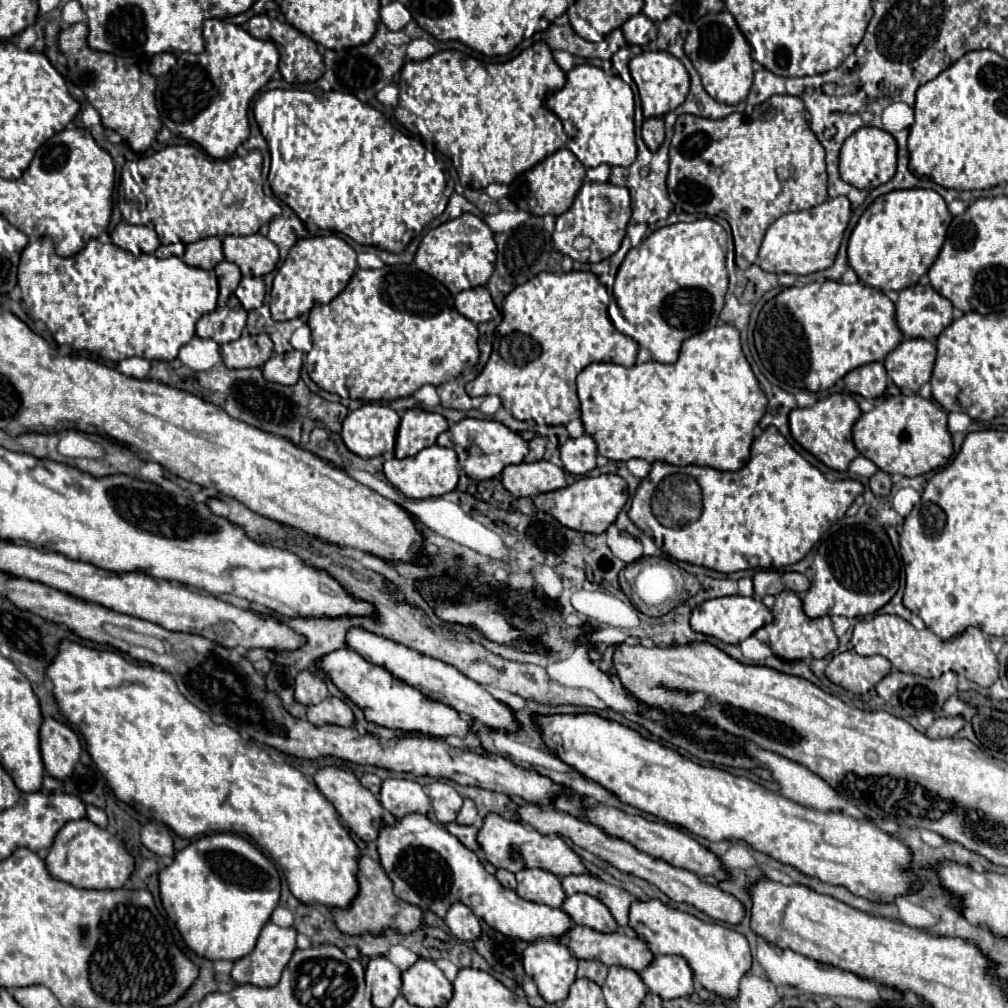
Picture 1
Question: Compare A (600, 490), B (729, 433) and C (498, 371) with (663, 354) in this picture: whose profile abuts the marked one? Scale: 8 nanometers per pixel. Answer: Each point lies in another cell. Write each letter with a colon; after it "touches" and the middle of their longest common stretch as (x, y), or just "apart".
A: apart
B: touches (681, 345)
C: touches (615, 326)

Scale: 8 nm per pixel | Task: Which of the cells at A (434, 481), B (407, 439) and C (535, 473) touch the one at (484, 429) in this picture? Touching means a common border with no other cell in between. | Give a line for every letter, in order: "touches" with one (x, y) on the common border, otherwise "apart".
A: touches (454, 453)
B: touches (441, 433)
C: touches (509, 465)

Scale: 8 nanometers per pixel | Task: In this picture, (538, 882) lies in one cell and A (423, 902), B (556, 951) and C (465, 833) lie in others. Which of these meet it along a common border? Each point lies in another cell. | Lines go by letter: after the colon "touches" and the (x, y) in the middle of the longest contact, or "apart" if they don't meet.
A: touches (535, 902)
B: apart
C: apart

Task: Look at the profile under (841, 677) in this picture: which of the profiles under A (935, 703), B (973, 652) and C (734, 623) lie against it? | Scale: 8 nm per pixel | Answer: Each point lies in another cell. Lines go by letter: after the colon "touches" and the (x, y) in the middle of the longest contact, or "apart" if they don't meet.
A: touches (883, 678)
B: touches (877, 654)
C: apart

